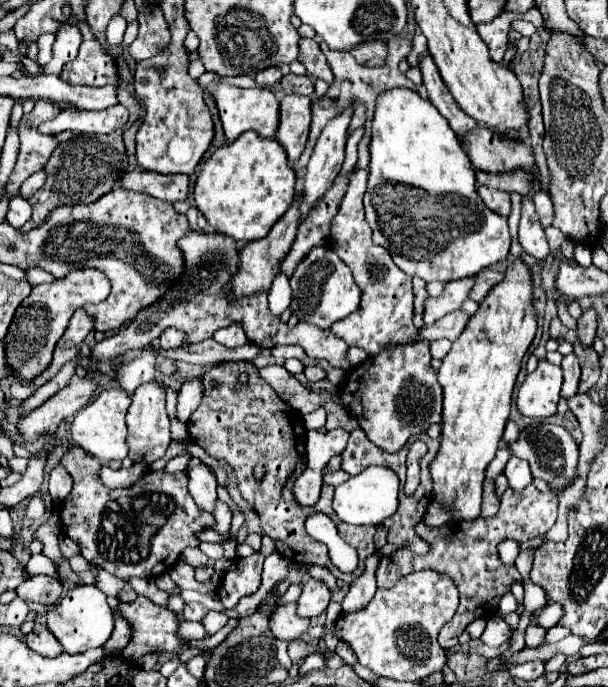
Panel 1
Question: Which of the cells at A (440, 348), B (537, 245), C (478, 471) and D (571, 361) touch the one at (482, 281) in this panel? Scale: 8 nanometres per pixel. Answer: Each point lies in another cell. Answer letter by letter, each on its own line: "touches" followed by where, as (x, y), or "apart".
A: apart
B: apart
C: touches (492, 287)
D: apart

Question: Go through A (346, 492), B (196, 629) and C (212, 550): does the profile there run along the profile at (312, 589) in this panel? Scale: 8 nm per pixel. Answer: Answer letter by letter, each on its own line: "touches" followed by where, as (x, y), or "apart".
A: apart
B: apart
C: apart

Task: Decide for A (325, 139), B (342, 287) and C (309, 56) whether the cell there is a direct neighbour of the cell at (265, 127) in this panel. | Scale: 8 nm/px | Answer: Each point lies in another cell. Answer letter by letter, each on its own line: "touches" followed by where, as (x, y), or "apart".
A: apart
B: apart
C: apart

